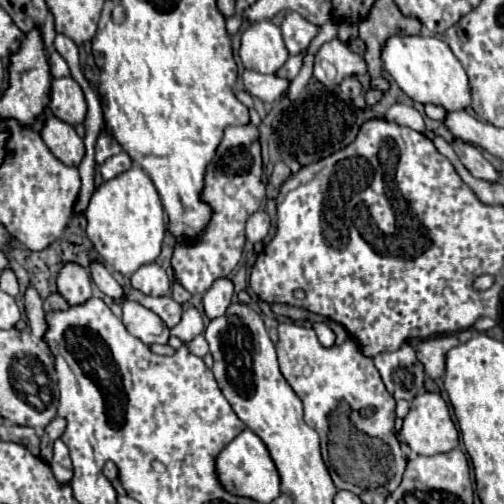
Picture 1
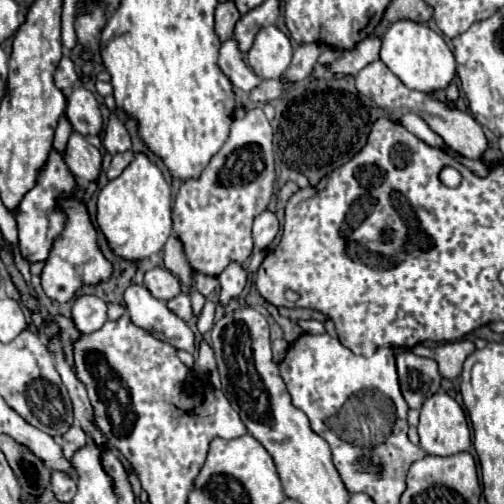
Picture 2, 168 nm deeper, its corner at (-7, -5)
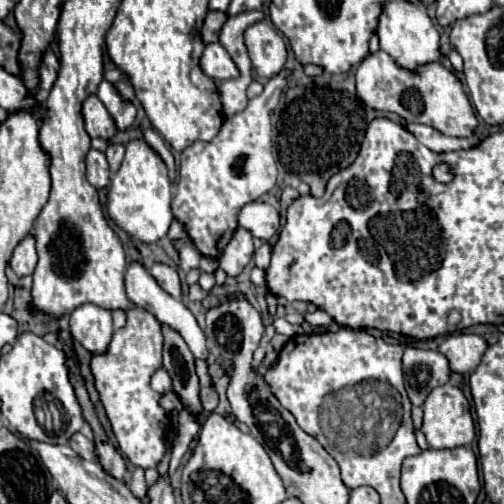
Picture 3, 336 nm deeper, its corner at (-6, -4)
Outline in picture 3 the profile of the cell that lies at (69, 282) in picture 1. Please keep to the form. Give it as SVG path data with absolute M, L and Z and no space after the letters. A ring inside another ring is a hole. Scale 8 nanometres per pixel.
M83 304L69 316L73 338L91 354L105 354L113 336L111 312L95 304Z

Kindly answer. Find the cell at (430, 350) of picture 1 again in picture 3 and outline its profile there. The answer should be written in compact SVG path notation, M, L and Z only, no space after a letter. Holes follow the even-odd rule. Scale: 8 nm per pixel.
M451 334L439 346L439 352L449 358L451 370L461 374L473 372L479 366L485 350L487 342L477 334Z

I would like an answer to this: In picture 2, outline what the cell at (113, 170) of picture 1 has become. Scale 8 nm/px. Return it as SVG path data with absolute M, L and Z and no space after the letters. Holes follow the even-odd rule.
M126 151L126 153L120 153L120 155L114 155L112 157L112 163L110 163L110 169L108 169L108 179L116 179L134 159L134 153L132 151Z

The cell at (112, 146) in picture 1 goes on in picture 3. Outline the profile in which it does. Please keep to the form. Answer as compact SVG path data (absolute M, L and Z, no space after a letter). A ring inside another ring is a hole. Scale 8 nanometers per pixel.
M103 80L103 82L99 84L97 98L107 106L107 110L109 110L111 116L115 118L115 124L117 124L119 130L125 130L125 128L129 128L129 126L133 124L137 108L133 106L133 102L125 100L125 98L115 90L115 86L113 86L111 82Z

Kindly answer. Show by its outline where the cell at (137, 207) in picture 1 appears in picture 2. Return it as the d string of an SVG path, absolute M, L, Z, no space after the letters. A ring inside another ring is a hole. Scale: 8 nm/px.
M142 153L134 157L120 177L100 189L96 207L96 221L110 251L124 261L144 261L150 255L160 253L172 233L170 187L160 169Z

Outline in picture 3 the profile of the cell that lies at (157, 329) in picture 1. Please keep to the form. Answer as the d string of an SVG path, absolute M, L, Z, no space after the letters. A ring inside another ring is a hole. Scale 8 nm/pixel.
M131 262L131 264L127 266L125 290L127 290L127 296L131 298L131 302L135 302L135 306L139 306L139 308L143 308L143 310L155 314L155 318L157 318L159 322L167 322L173 330L179 330L179 334L185 338L185 342L187 342L187 346L191 348L191 352L195 354L195 358L207 360L209 350L207 350L207 344L205 344L205 334L203 334L203 330L199 328L195 316L191 314L191 310L189 310L181 300L177 300L177 298L173 298L171 294L165 292L165 290L157 284L157 280L149 274L149 270L147 270L143 264Z

